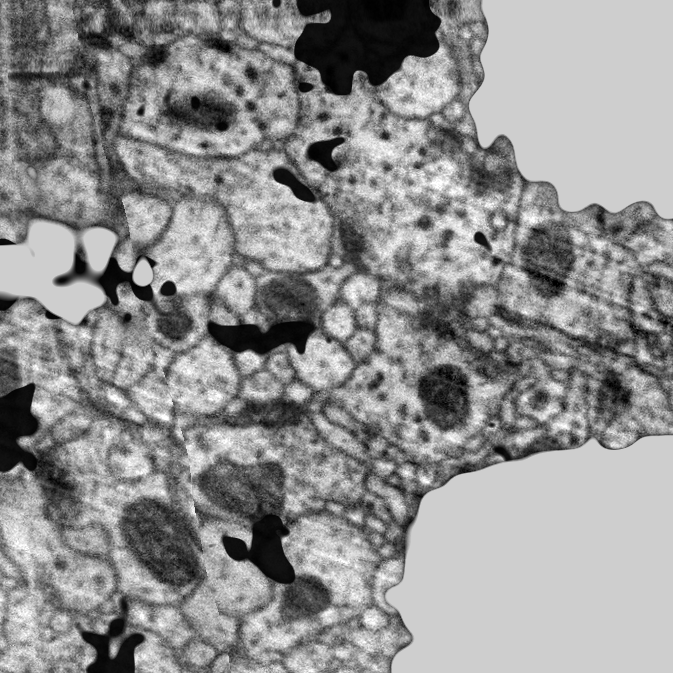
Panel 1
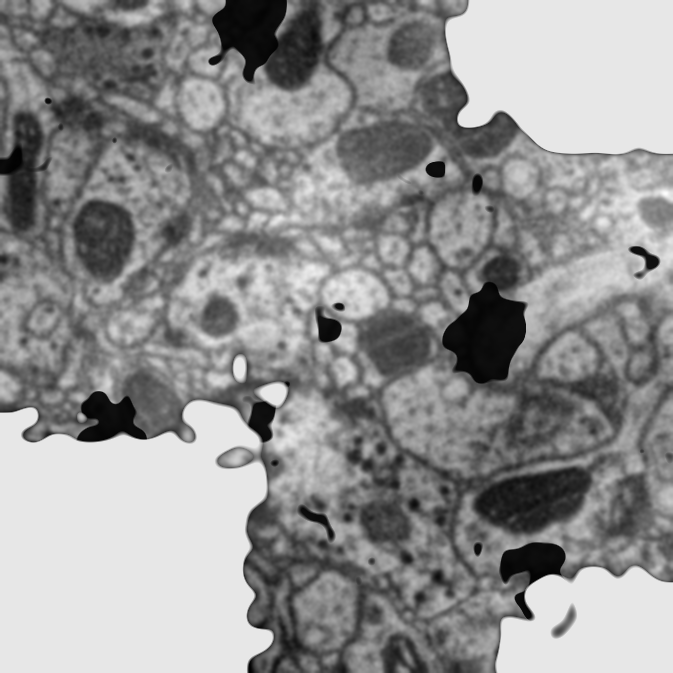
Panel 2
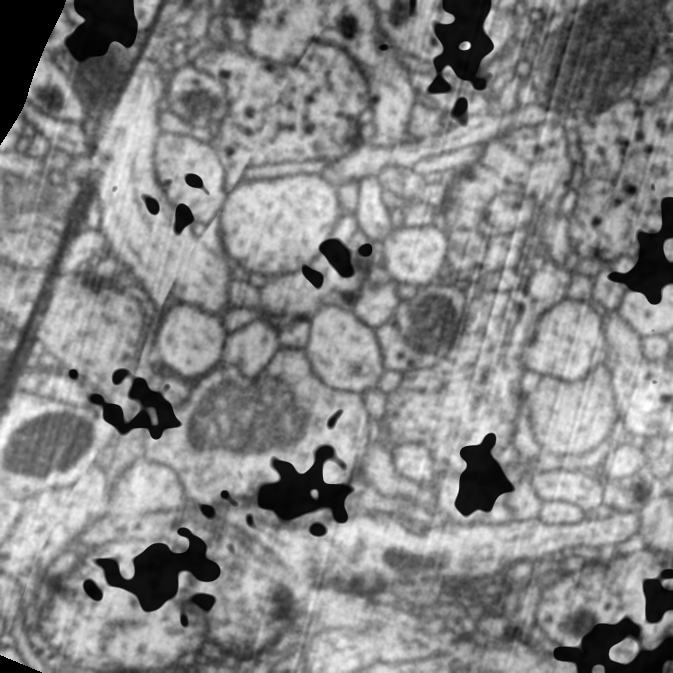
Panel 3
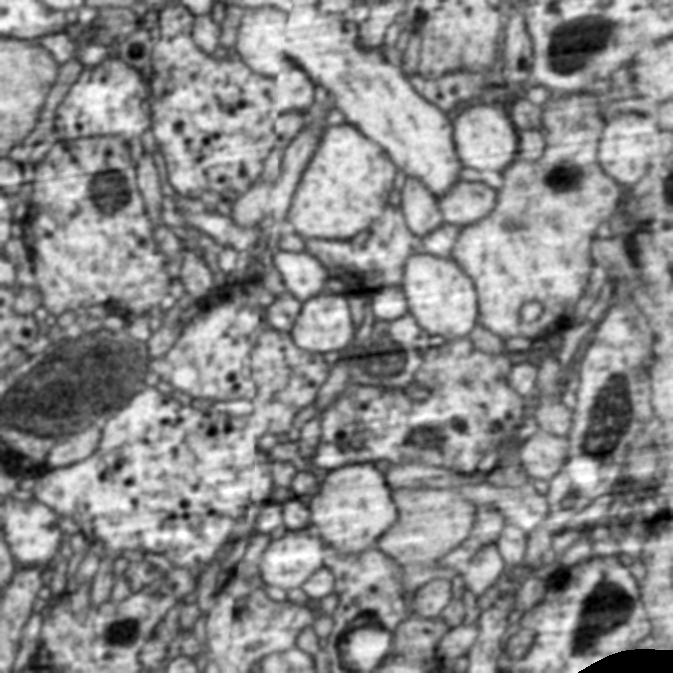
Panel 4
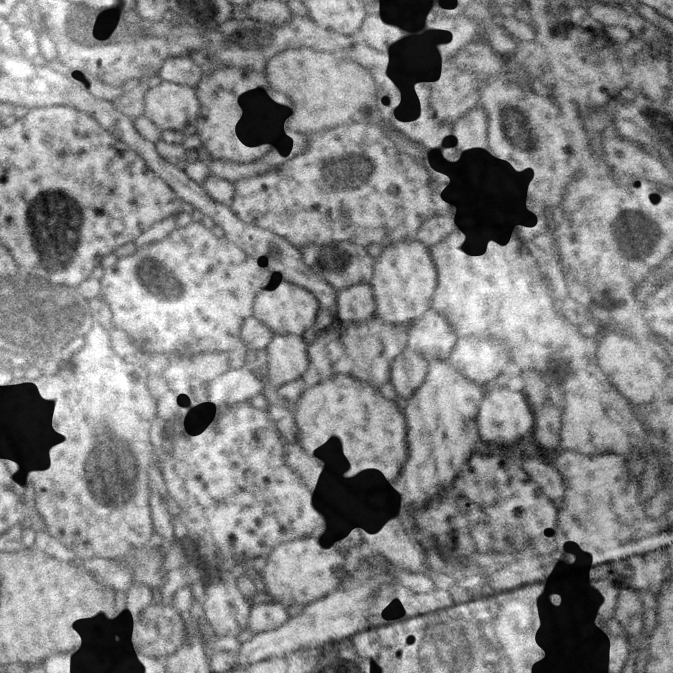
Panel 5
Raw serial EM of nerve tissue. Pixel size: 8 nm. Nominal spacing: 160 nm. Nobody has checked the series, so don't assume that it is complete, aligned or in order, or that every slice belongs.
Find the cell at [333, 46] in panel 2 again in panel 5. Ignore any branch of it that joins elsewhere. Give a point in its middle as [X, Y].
[324, 91]

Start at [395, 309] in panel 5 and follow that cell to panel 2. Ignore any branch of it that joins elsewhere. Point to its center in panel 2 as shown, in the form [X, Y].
[458, 228]

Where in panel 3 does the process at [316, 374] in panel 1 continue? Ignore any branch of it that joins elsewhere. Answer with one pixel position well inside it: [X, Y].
[415, 254]

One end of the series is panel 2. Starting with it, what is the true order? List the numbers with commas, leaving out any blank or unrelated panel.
2, 1, 5, 4, 3

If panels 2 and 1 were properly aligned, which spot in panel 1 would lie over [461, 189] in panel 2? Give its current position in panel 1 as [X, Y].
[182, 468]

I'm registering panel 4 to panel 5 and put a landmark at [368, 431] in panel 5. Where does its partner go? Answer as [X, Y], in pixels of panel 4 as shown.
[367, 183]

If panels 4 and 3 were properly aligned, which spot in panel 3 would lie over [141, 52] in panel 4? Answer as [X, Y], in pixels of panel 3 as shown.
[239, 40]

